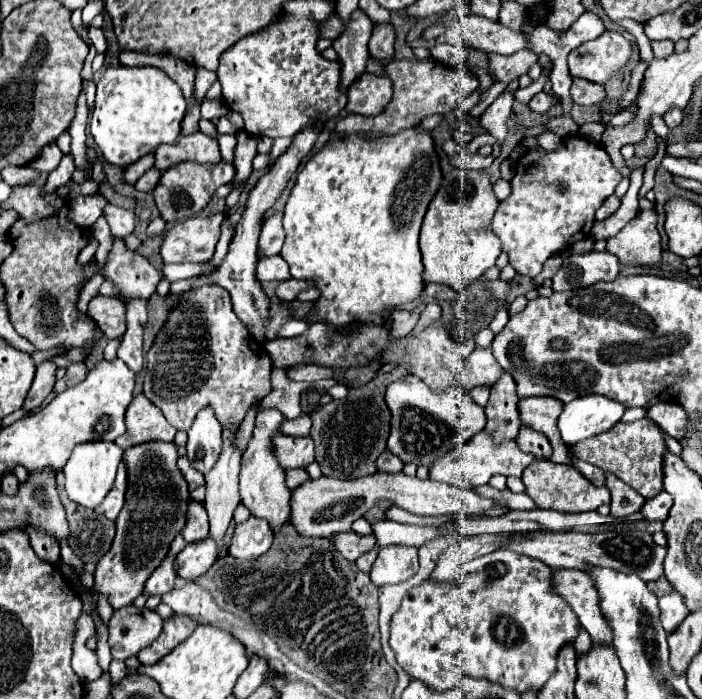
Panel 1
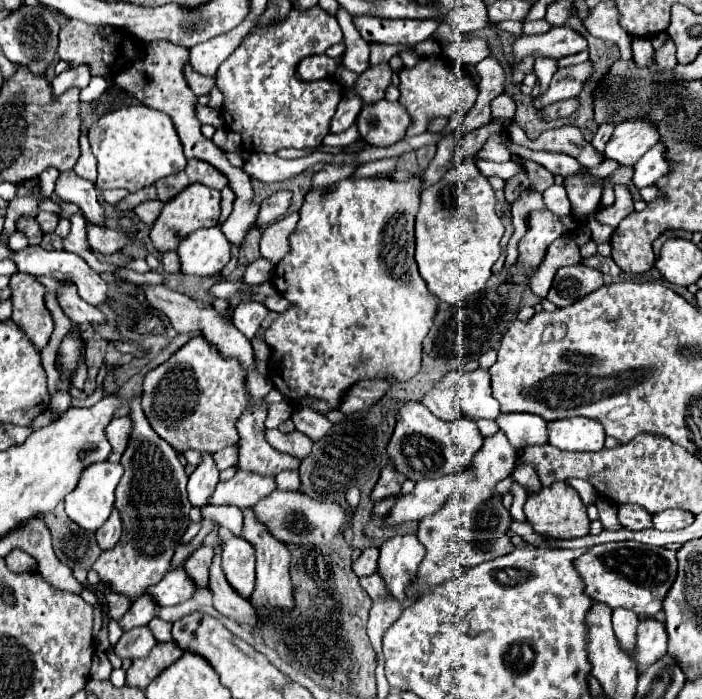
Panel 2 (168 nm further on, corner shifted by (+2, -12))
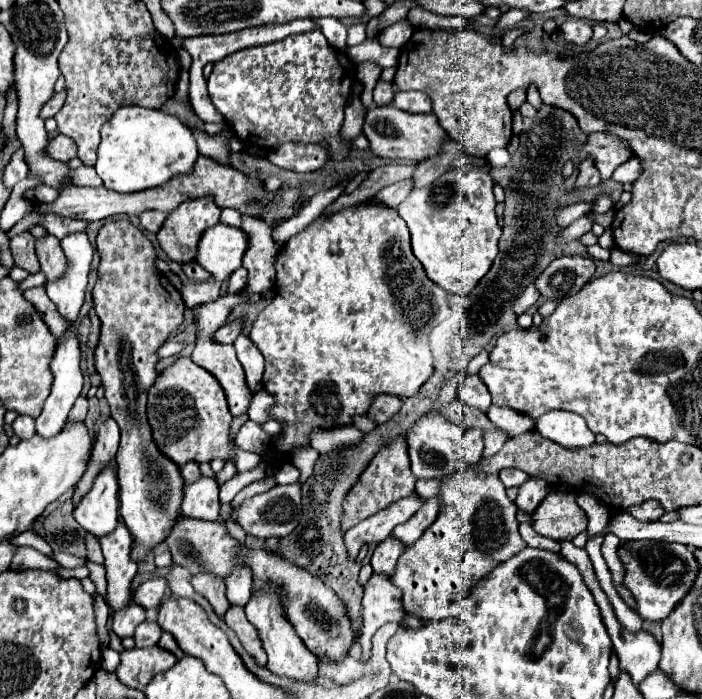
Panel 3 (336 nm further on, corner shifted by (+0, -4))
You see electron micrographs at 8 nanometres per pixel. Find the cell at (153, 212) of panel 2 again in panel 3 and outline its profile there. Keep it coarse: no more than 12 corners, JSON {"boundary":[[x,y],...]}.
{"boundary":[[144,212],[140,216],[142,228],[154,234],[162,228],[164,212]]}

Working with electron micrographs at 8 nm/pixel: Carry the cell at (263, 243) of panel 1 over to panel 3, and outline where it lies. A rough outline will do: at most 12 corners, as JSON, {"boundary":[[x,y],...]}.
{"boundary":[[246,268],[238,270],[228,278],[228,292],[244,288],[248,278]]}

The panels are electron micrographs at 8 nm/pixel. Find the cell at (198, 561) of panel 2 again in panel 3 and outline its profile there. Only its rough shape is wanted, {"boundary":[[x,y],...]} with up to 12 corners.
{"boundary":[[212,574],[192,576],[192,586],[224,618],[230,608],[224,582]]}

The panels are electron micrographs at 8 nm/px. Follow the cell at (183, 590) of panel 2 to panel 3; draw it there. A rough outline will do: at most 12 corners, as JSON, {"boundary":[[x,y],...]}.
{"boundary":[[148,578],[134,590],[134,602],[150,610],[166,596],[162,578]]}

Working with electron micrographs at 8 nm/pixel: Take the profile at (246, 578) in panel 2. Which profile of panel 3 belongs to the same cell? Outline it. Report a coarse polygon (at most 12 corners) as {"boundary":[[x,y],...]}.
{"boundary":[[236,568],[226,580],[226,598],[234,606],[250,600],[252,572]]}

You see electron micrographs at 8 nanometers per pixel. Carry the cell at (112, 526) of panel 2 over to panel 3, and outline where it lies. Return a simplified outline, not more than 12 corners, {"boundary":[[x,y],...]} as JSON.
{"boundary":[[124,524],[102,544],[114,612],[130,604],[138,570],[130,556],[132,536]]}

